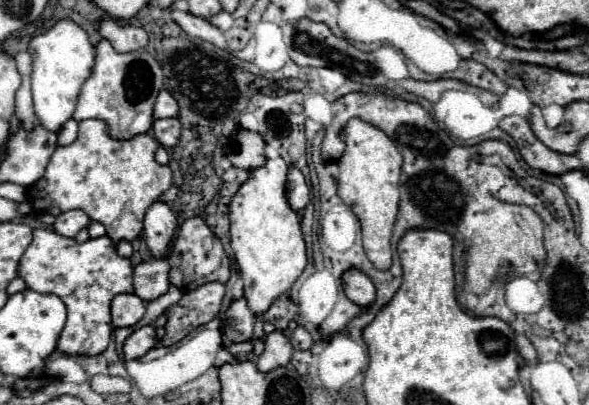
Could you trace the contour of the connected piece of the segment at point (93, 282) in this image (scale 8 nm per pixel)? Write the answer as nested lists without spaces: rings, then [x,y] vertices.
[[[35,229],[33,241],[19,261],[19,277],[27,289],[53,293],[67,307],[67,323],[61,331],[57,349],[67,355],[99,355],[111,341],[111,299],[119,293],[131,293],[133,265],[119,257],[115,243],[103,235],[77,243],[71,237],[61,237],[51,229]]]

